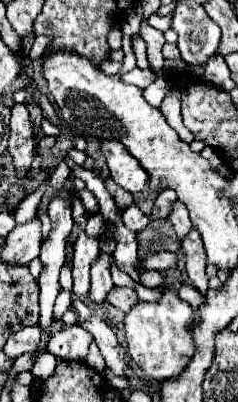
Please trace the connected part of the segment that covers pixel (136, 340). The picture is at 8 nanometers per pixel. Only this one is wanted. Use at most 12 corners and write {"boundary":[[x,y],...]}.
{"boundary":[[165,290],[125,316],[147,378],[181,374],[195,354],[193,308]]}

